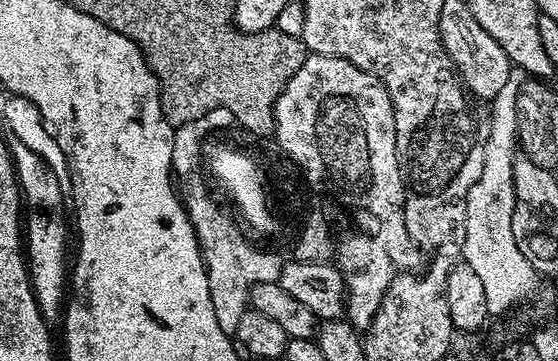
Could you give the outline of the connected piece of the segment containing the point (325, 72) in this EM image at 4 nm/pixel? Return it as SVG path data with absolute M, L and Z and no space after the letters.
M310 53L278 96L274 105L272 137L282 138L286 149L306 166L311 179L331 176L338 188L349 193L352 204L357 206L357 221L362 231L343 242L342 268L339 271L346 292L345 316L355 329L369 330L392 279L396 279L399 273L421 270L424 265L424 254L408 235L408 227L404 223L406 185L402 181L402 169L398 166L396 121L388 91L377 77L348 63L348 59Z

